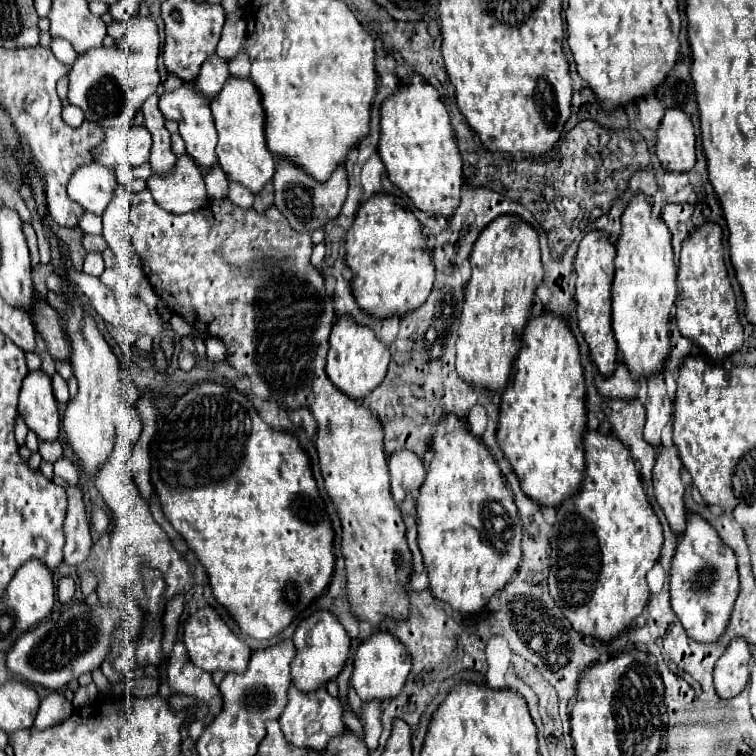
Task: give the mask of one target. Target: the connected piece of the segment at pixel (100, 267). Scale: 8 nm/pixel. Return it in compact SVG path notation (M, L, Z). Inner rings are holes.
M88 253L86 259L84 259L84 269L82 269L86 275L94 275L94 277L100 277L102 271L104 271L104 261L102 261L102 255L100 253Z

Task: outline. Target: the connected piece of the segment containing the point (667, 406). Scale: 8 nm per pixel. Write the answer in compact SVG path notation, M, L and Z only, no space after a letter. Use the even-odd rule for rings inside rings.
M654 373L648 377L648 397L646 397L646 427L644 427L644 437L648 443L656 447L660 441L662 427L668 423L672 415L672 403L666 395L666 385L664 385L664 375Z

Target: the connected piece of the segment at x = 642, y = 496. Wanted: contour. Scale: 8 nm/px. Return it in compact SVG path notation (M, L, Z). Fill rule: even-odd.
M598 429L584 433L586 469L580 489L556 507L556 523L552 529L552 567L550 567L550 591L556 605L564 611L574 631L590 635L600 641L610 641L622 629L644 611L650 591L646 585L646 573L654 567L662 549L662 525L652 511L640 475L636 471L636 461L632 459L628 447L616 435L604 435Z

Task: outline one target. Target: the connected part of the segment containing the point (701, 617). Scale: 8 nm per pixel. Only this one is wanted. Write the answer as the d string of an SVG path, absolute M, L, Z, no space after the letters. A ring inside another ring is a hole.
M688 513L686 529L680 535L680 541L676 545L676 551L672 557L672 569L670 569L670 603L680 623L684 625L686 633L698 643L714 643L728 625L736 595L738 595L738 571L736 571L736 557L732 549L722 543L720 535L708 521L704 521L696 513Z

